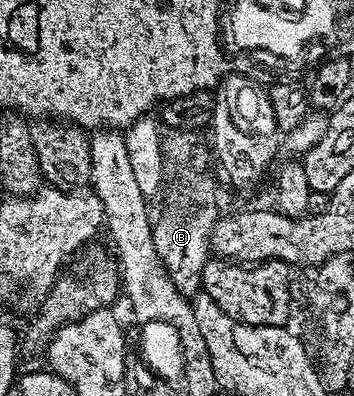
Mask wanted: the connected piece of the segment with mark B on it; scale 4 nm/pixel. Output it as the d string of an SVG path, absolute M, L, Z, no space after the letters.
M169 131L163 137L165 157L176 159L176 178L180 184L176 184L168 192L168 201L164 204L164 213L153 223L152 233L154 234L154 248L158 250L158 254L162 258L162 262L166 266L166 270L170 274L170 278L174 282L174 286L178 286L178 290L184 296L189 298L201 291L200 279L202 278L202 270L206 266L206 262L210 258L210 241L212 239L212 227L220 219L221 209L216 209L216 184L212 181L212 176L208 172L204 172L208 168L208 163L213 163L214 156L210 151L210 144L207 139L204 140L199 131Z

